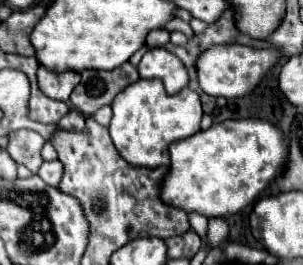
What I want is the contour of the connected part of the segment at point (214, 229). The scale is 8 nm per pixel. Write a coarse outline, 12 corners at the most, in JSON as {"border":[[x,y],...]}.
{"border":[[212,218],[206,230],[210,248],[220,246],[228,236],[224,218]]}

